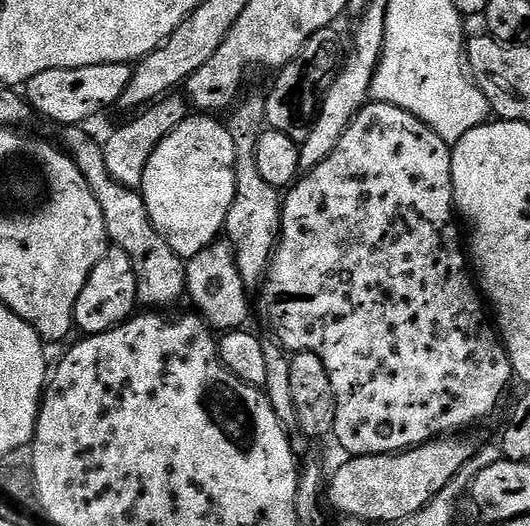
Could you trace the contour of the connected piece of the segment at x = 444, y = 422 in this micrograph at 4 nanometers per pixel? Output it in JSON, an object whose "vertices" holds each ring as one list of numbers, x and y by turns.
{"vertices":[[371,101,357,113,349,129,345,129,333,153,329,153,325,161,310,168,286,192,282,200,283,229,279,232,279,245,271,257,267,280,261,288,263,311,271,326,268,327,270,334,278,337,288,352,317,353,317,357,325,361,325,369,329,369,329,381,333,381,333,393,337,397,337,421,333,439,347,450,348,456,393,455,411,447,420,447,430,439,462,432,467,429,463,427,471,427,474,423,489,418,494,413,495,406,502,401,503,390,513,383,507,348,503,346,503,340,485,310,480,288,473,278,465,254,464,240,463,243,459,240,460,224,457,222,455,190,451,180,451,153,452,148,441,141,438,133,413,117,413,113,397,105]]}

